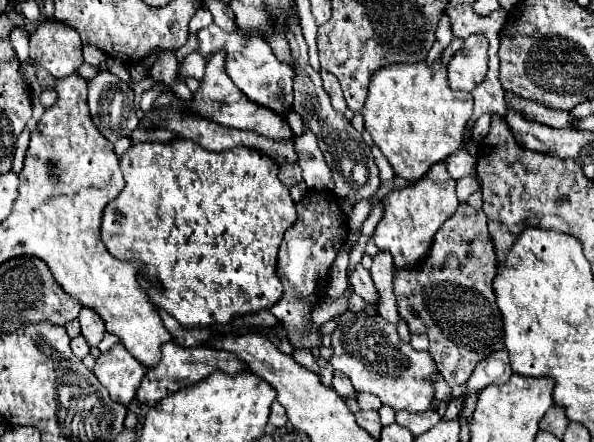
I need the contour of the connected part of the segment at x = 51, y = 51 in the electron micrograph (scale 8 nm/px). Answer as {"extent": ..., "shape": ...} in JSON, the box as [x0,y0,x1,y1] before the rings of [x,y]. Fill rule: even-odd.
{"extent":[20,19,82,87],"shape":[[[44,19],[38,23],[36,31],[30,35],[30,61],[20,65],[22,77],[26,79],[26,83],[32,87],[34,79],[36,79],[36,69],[44,67],[48,69],[56,79],[72,75],[82,63],[82,41],[78,39],[78,31],[74,31],[74,27],[56,21],[56,19]]]}

